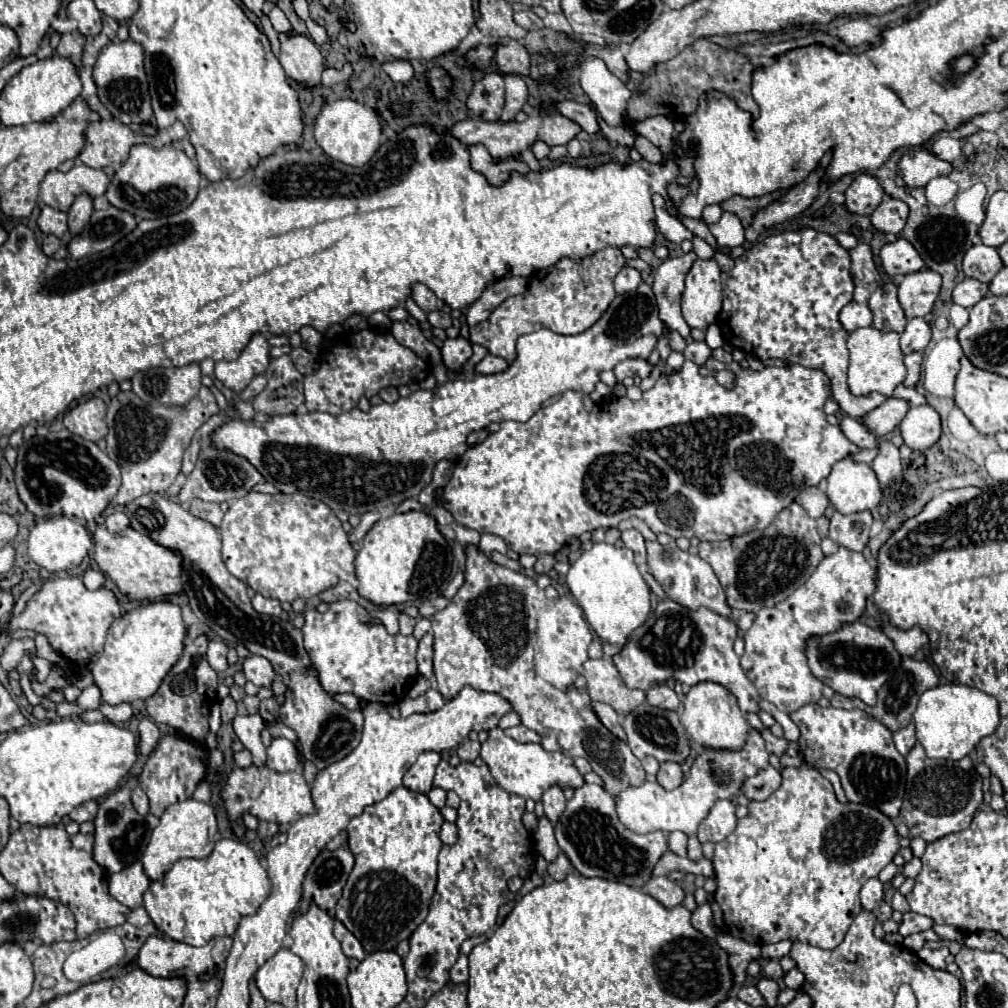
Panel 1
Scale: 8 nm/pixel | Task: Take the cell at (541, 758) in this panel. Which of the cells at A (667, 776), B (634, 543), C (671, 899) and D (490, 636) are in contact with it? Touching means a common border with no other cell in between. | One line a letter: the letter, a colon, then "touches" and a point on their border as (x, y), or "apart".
A: apart
B: apart
C: apart
D: touches (555, 751)

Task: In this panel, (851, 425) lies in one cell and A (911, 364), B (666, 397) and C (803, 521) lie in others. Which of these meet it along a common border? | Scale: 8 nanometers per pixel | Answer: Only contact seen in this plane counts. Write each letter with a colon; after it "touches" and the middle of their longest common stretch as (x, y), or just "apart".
A: apart
B: touches (848, 438)
C: apart

